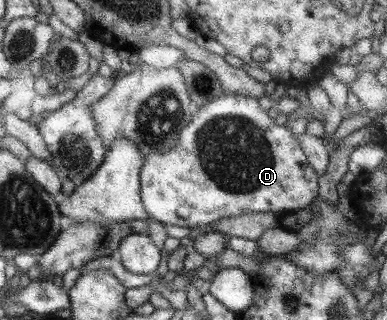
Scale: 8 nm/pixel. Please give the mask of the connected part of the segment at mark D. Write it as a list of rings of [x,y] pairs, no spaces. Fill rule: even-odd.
[[[225,93],[215,101],[207,102],[203,107],[194,112],[192,122],[183,131],[176,142],[176,146],[169,153],[151,153],[144,158],[140,171],[140,194],[147,213],[162,225],[172,225],[191,229],[207,230],[209,224],[215,223],[224,217],[239,217],[247,212],[273,212],[274,214],[294,213],[298,209],[306,208],[318,197],[318,175],[309,165],[307,156],[302,150],[296,136],[291,134],[288,123],[284,120],[273,119],[264,112],[255,98]]]

